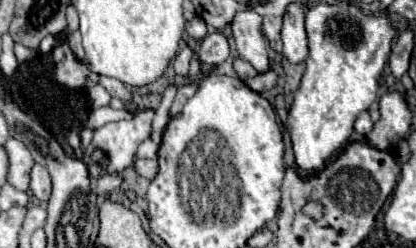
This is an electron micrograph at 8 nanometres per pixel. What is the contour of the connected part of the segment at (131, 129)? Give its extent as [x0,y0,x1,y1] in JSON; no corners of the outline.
[83,108,155,172]

